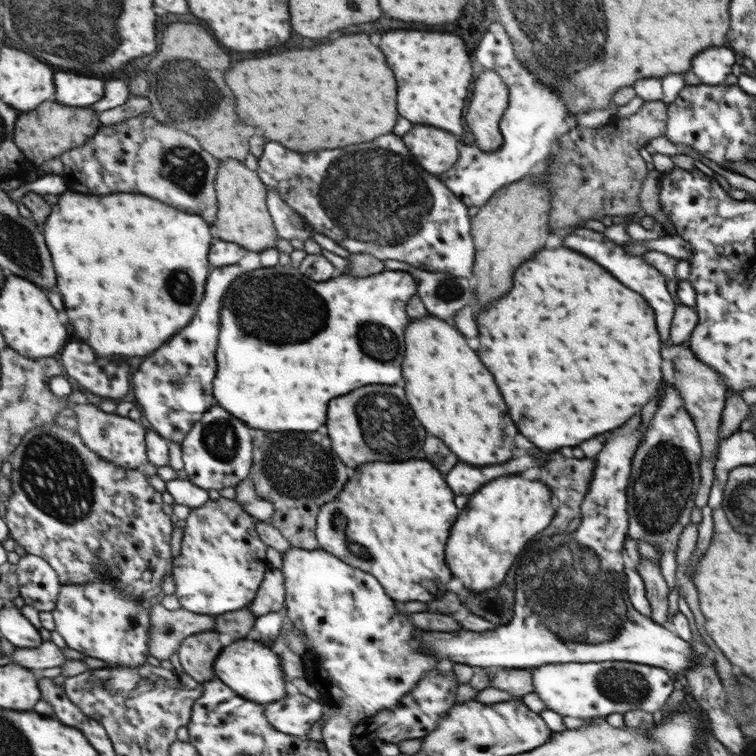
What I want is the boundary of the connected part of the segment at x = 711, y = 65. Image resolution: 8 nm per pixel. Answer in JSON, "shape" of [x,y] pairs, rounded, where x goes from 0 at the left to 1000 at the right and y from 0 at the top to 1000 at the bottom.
{"shape":[[[938,63],[922,71],[917,77],[914,95],[925,104],[925,110],[944,114],[959,107],[959,102],[967,97],[970,69],[962,63]]]}

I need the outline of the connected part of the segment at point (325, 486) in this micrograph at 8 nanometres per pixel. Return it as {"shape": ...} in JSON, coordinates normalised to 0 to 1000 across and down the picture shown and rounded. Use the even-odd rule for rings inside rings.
{"shape":[[[335,569],[340,585],[340,601],[336,599],[333,624],[329,632],[336,635],[340,651],[351,661],[360,664],[364,680],[356,690],[364,694],[374,710],[388,724],[415,728],[422,720],[415,709],[418,680],[422,671],[443,659],[454,648],[459,638],[459,619],[448,611],[448,606],[438,598],[435,579],[430,574],[414,571],[351,571]]]}

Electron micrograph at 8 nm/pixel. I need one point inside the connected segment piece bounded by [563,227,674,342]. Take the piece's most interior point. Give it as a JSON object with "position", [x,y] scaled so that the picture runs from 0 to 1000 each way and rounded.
{"position":[843,362]}

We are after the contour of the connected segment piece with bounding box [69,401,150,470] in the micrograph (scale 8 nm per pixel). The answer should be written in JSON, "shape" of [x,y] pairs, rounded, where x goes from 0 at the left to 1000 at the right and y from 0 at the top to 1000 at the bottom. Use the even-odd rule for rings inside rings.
{"shape":[[[94,530],[91,538],[99,545],[101,570],[110,579],[110,586],[122,593],[136,607],[153,614],[160,620],[179,622],[194,614],[194,587],[192,587],[192,566],[185,557],[177,557],[164,549],[143,546],[120,533],[102,534]]]}

